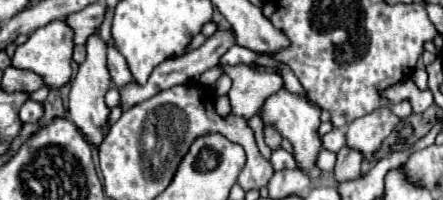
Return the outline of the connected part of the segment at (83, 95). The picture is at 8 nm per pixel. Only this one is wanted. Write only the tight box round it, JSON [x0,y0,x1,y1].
[68,35,112,147]

